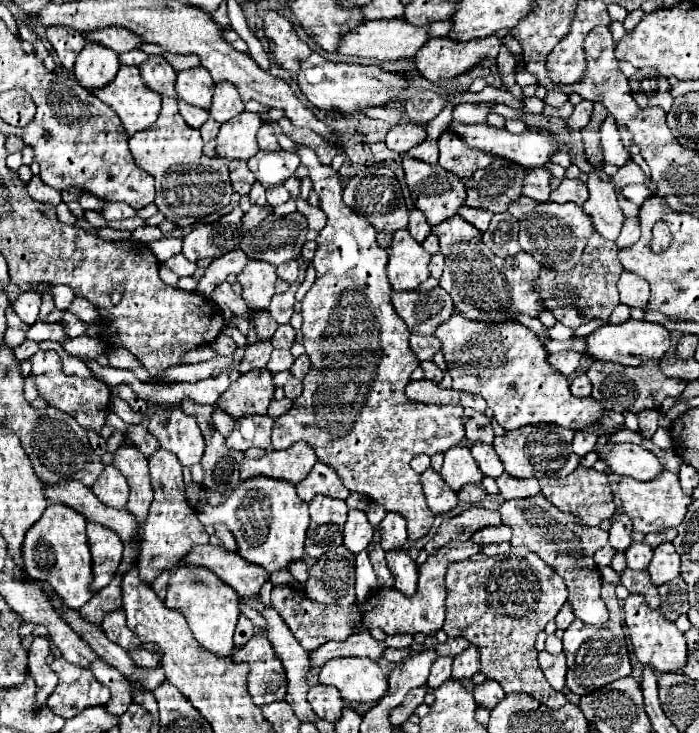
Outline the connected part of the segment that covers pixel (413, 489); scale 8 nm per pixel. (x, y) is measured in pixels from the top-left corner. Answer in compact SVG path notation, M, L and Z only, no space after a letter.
M297 146L295 154L301 158L301 164L309 172L313 190L319 194L321 200L321 210L327 216L327 224L319 232L313 258L317 278L301 300L301 332L305 352L311 360L311 370L303 378L303 394L293 400L293 408L275 418L271 436L273 448L283 450L299 440L309 442L309 446L315 448L317 458L323 460L327 466L333 466L351 492L365 494L367 498L383 504L385 510L403 514L407 518L409 538L417 540L431 530L435 516L425 502L419 474L411 470L409 462L421 452L435 454L447 452L451 446L457 446L465 436L465 428L461 422L463 408L421 404L407 398L405 386L409 384L409 374L419 366L419 360L415 358L407 342L411 332L391 304L393 288L387 278L387 250L377 244L375 228L343 204L341 174L335 172L331 166L321 164L319 158L315 158L315 152L307 146Z

